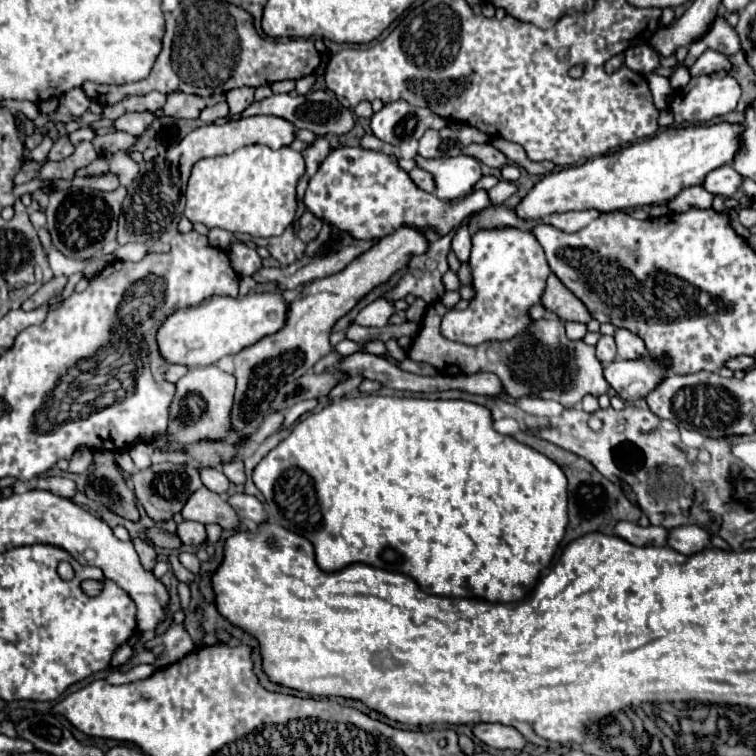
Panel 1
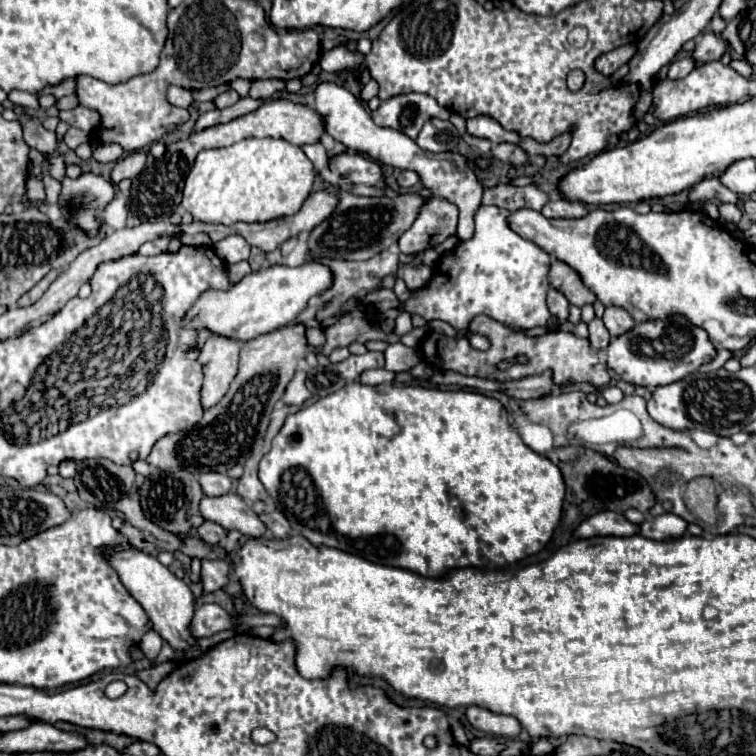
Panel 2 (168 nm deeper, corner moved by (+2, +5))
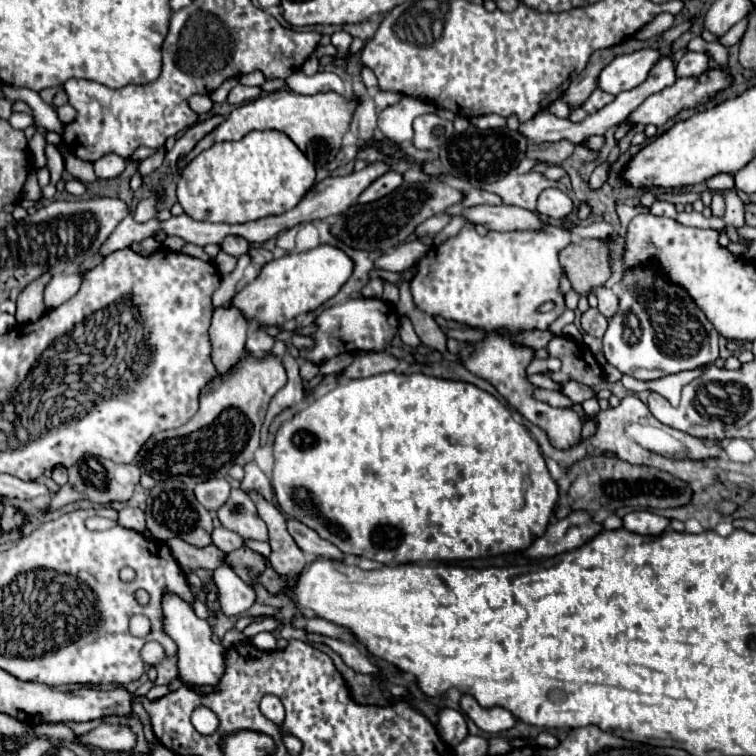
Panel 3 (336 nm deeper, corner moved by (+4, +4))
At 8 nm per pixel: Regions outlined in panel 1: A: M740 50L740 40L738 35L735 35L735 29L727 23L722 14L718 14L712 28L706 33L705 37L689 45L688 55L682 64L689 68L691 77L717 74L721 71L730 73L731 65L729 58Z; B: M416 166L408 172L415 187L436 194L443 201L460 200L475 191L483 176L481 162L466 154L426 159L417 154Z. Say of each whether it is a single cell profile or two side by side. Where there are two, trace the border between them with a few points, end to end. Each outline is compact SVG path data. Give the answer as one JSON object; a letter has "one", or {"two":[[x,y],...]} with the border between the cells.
{"A":{"two":[[728,58],[717,50],[707,49],[689,68]]},"B":{"two":[[417,166],[427,170],[433,176],[435,193]]}}

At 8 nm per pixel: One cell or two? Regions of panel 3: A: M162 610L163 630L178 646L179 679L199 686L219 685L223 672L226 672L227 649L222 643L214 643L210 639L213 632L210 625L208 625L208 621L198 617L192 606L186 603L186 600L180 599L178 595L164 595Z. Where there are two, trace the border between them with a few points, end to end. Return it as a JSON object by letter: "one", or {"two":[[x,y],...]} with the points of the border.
{"A":"one"}

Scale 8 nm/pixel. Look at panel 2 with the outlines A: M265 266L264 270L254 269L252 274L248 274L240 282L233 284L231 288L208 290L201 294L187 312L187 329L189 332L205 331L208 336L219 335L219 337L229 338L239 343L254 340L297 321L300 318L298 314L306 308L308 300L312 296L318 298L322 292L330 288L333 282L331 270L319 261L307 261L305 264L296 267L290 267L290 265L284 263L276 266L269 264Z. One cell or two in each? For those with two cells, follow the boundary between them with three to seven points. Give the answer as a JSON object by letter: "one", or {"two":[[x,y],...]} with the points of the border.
{"A":"one"}

